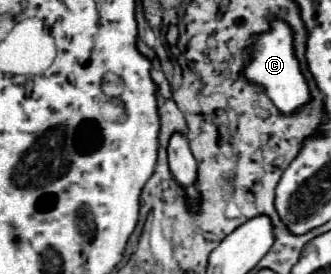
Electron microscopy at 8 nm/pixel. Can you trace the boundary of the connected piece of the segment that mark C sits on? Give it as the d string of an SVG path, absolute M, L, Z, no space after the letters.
M273 22L273 28L273 32L259 36L257 44L253 46L253 60L247 64L243 74L251 82L261 84L265 88L265 94L283 114L291 114L305 102L309 102L309 88L293 54L293 32L289 32L289 28L283 22Z

